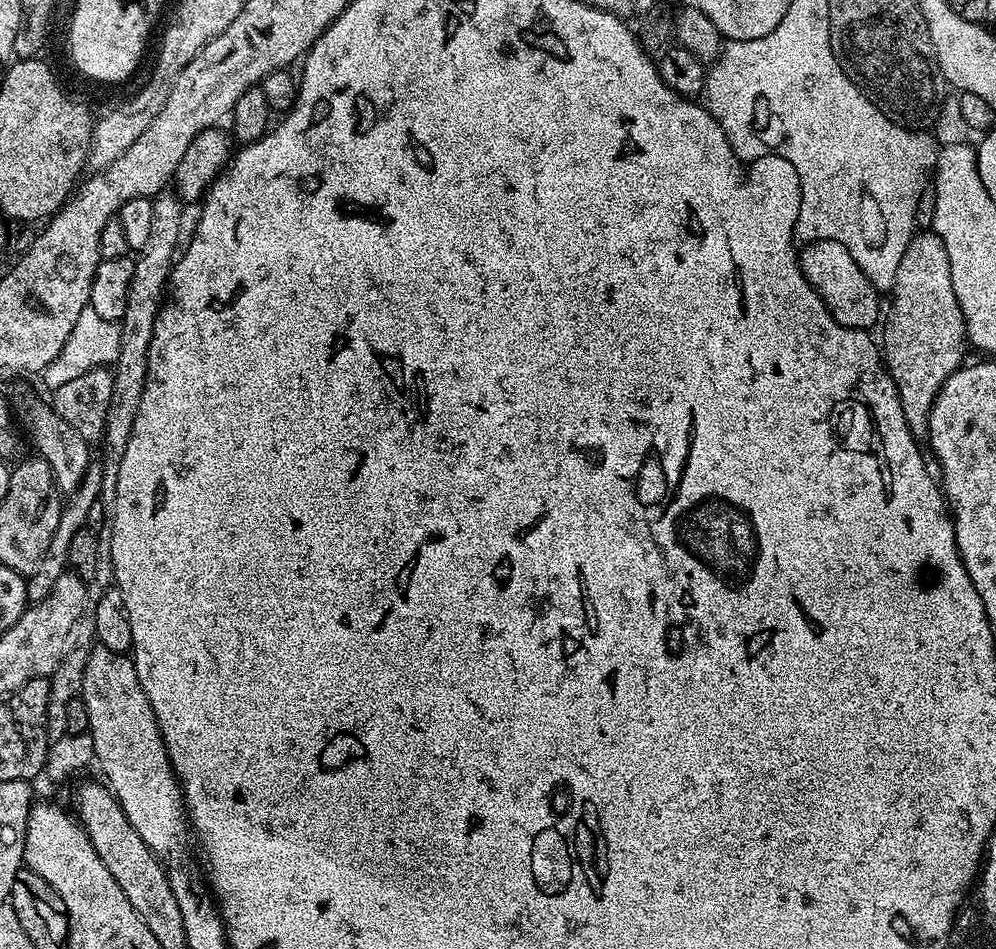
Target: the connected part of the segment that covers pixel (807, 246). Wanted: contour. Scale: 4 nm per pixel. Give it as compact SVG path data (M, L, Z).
M814 240L805 243L799 249L800 269L802 274L810 282L810 286L822 298L822 302L830 310L834 322L838 322L847 328L858 328L861 330L872 330L876 319L881 319L882 304L880 308L881 293L862 274L862 269L854 258L850 258L850 250L842 246L842 242L833 240Z

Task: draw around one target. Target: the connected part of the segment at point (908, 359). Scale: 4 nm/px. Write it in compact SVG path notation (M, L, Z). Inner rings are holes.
M920 230L913 235L910 243L906 246L906 254L902 254L902 262L898 262L898 274L894 278L894 286L890 293L892 305L887 305L886 320L888 316L888 325L884 328L884 344L882 340L882 359L885 368L892 376L892 381L896 383L896 389L900 395L902 402L902 414L906 418L906 426L917 438L927 437L928 434L928 415L936 401L936 395L942 390L942 386L946 382L946 378L950 378L950 374L954 374L965 363L964 348L966 349L966 337L968 331L964 325L964 315L958 306L958 298L954 294L954 282L950 282L950 258L946 254L946 246L942 246L942 238L938 238L938 234L931 230Z

